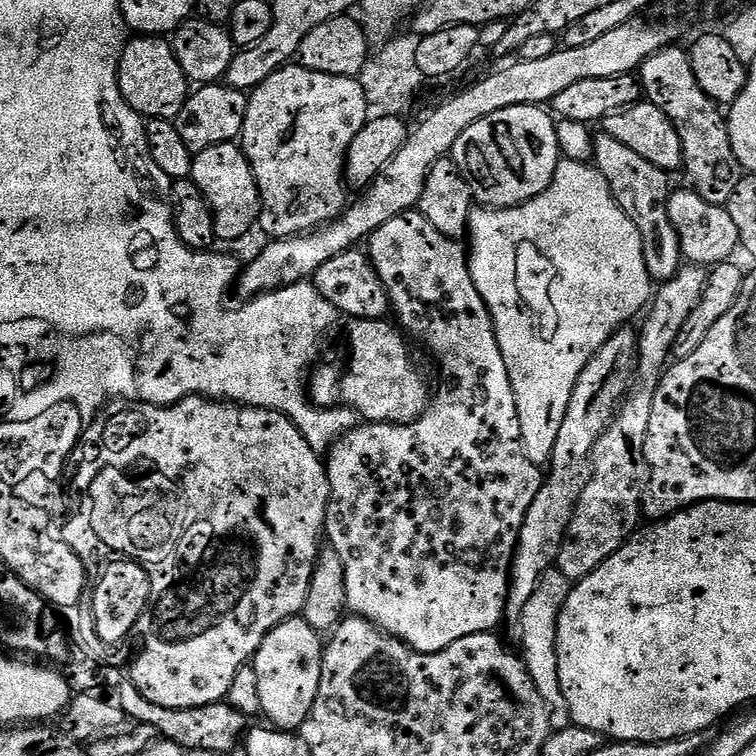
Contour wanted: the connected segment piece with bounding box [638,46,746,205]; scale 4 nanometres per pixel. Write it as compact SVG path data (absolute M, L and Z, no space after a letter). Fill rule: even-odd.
M669 46L646 58L638 70L640 86L647 103L658 106L662 114L670 117L674 122L674 130L678 130L678 138L682 138L682 173L688 179L687 187L706 198L706 202L727 205L746 173L734 154L734 146L730 146L728 121L721 115L721 105L716 104L706 94L706 90L702 90L702 86L698 86L688 48L680 47Z

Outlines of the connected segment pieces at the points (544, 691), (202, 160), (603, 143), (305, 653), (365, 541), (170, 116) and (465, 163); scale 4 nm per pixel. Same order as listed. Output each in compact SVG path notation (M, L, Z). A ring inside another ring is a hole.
M553 571L545 575L542 583L536 587L536 593L526 602L524 616L519 627L524 628L520 640L524 643L522 659L528 668L530 678L534 678L534 686L552 710L552 729L566 729L571 727L572 715L566 702L566 694L562 690L562 682L558 678L558 654L556 653L556 627L560 617L560 607L566 602L570 591L570 582L560 571Z
M239 143L210 146L192 157L192 181L202 190L206 202L210 202L214 214L214 230L217 241L240 240L260 219L260 191L254 178L254 170Z
M597 135L592 144L591 159L595 168L606 178L618 206L622 206L634 226L638 226L638 234L642 238L642 254L646 258L646 270L656 282L674 278L680 273L685 258L680 249L680 239L674 230L674 222L670 222L669 173L654 166L654 162L646 162L646 158L634 154L634 150L622 146L622 142L618 142L618 138L613 136Z
M303 618L282 622L266 634L254 657L254 667L258 674L258 698L262 698L260 711L271 727L281 732L296 732L308 721L322 682L324 650L321 633L314 631Z
M418 210L403 212L398 214L398 218L390 218L390 222L386 222L386 226L382 226L367 241L366 255L376 268L378 278L382 278L382 282L386 286L386 294L388 295L388 303L391 311L396 312L394 317L395 323L402 329L405 337L409 341L421 344L424 348L429 348L436 355L436 360L440 363L440 385L435 385L434 395L431 397L430 403L426 411L422 413L414 422L409 424L373 424L371 422L361 423L344 436L340 437L335 444L332 445L326 456L326 467L328 469L328 481L330 482L330 502L326 510L326 518L324 519L324 530L326 533L327 543L342 558L342 566L346 566L346 602L348 603L347 611L354 616L361 616L362 619L368 620L371 624L376 624L383 632L388 632L394 638L403 640L405 644L409 644L414 650L419 652L441 652L446 650L446 646L450 646L454 642L458 642L458 638L466 638L470 634L482 634L483 632L496 632L499 624L504 620L504 609L508 607L508 581L512 575L512 555L516 553L516 543L520 537L522 530L522 522L526 522L526 510L530 510L530 502L534 502L534 497L538 494L538 490L544 485L545 473L542 471L541 465L530 462L530 458L526 458L526 450L522 442L522 426L518 426L518 406L516 405L516 395L512 389L510 382L510 374L506 362L502 358L502 350L498 346L498 338L496 337L496 327L492 321L490 310L486 306L486 302L482 298L482 294L478 294L478 286L474 286L474 278L470 274L470 266L468 265L468 252L460 245L459 239L442 234L438 230L434 230L434 226L430 226L430 222Z
M140 34L124 46L120 59L120 89L126 102L141 118L175 121L188 101L190 81L182 66L178 66L178 58L165 37Z
M535 104L510 106L510 110L498 110L498 114L474 122L458 138L450 158L472 187L475 203L489 208L513 208L546 191L562 159L556 127L557 121Z

